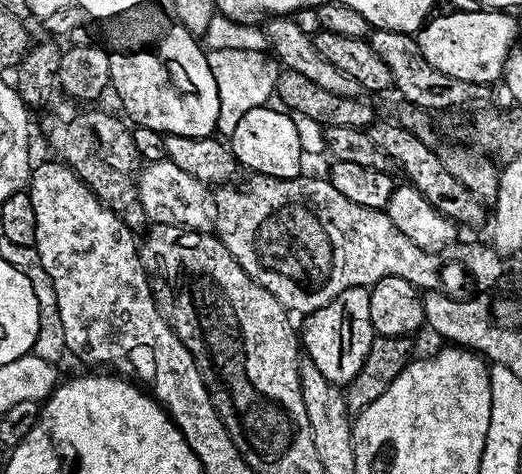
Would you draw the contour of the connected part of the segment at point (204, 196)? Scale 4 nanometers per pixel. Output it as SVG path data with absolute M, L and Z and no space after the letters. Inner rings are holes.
M155 160L147 163L137 173L136 179L138 181L138 197L142 203L142 209L147 221L159 224L176 224L187 230L193 230L193 228L206 230L209 229L206 228L209 224L211 227L215 223L216 217L214 215L214 201L211 189L207 185L200 183L196 178L192 178L192 174L184 174L184 170L180 170L180 166L176 166L171 160Z

